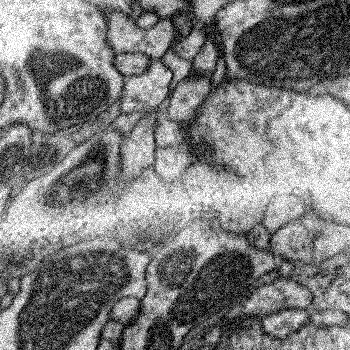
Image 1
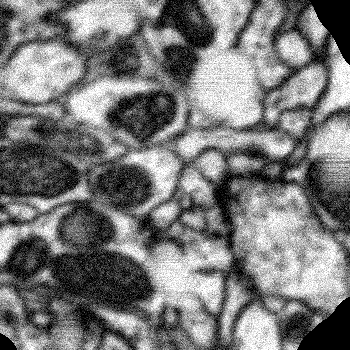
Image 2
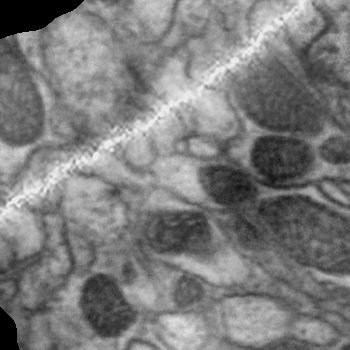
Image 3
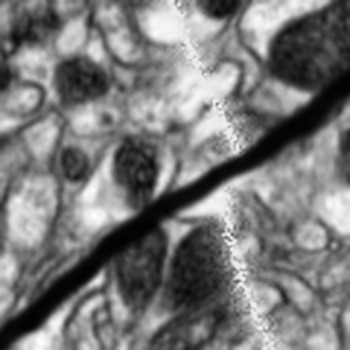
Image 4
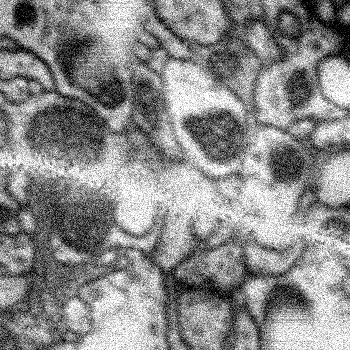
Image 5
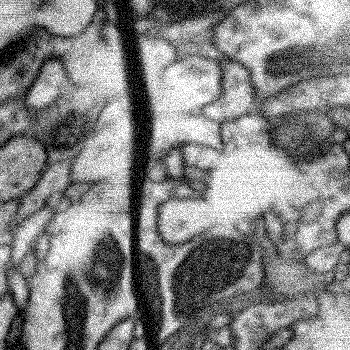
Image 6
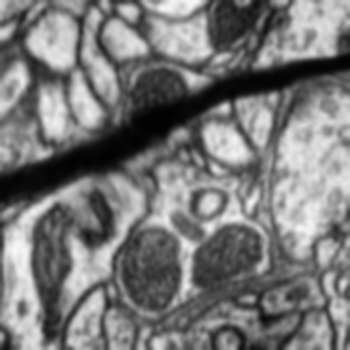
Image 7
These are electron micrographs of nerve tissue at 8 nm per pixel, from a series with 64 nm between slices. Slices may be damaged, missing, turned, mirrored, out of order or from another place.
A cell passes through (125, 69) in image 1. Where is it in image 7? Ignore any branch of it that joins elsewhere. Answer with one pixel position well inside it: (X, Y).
(103, 76)

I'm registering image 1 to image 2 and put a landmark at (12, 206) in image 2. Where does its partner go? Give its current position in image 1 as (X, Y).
(113, 313)

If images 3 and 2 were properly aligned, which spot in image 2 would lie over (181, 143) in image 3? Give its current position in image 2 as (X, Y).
(185, 203)

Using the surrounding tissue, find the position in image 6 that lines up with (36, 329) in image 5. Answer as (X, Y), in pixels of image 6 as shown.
(344, 292)

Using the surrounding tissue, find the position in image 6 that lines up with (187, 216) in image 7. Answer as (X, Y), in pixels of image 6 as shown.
(162, 234)

